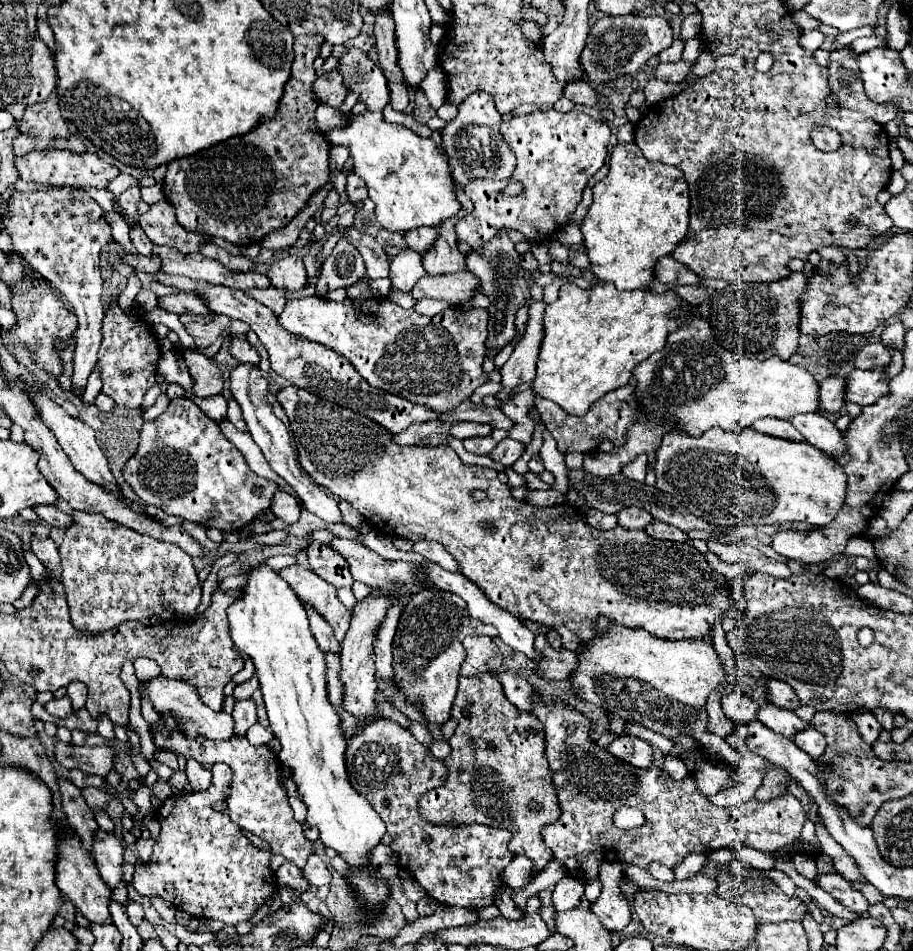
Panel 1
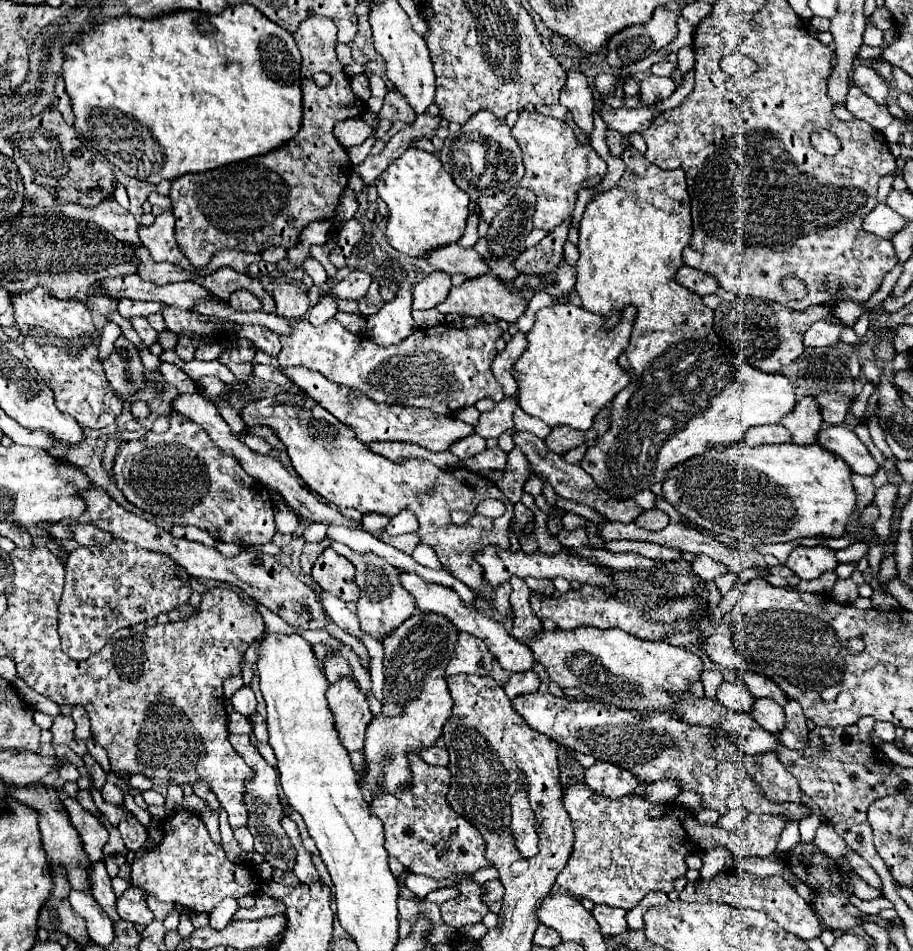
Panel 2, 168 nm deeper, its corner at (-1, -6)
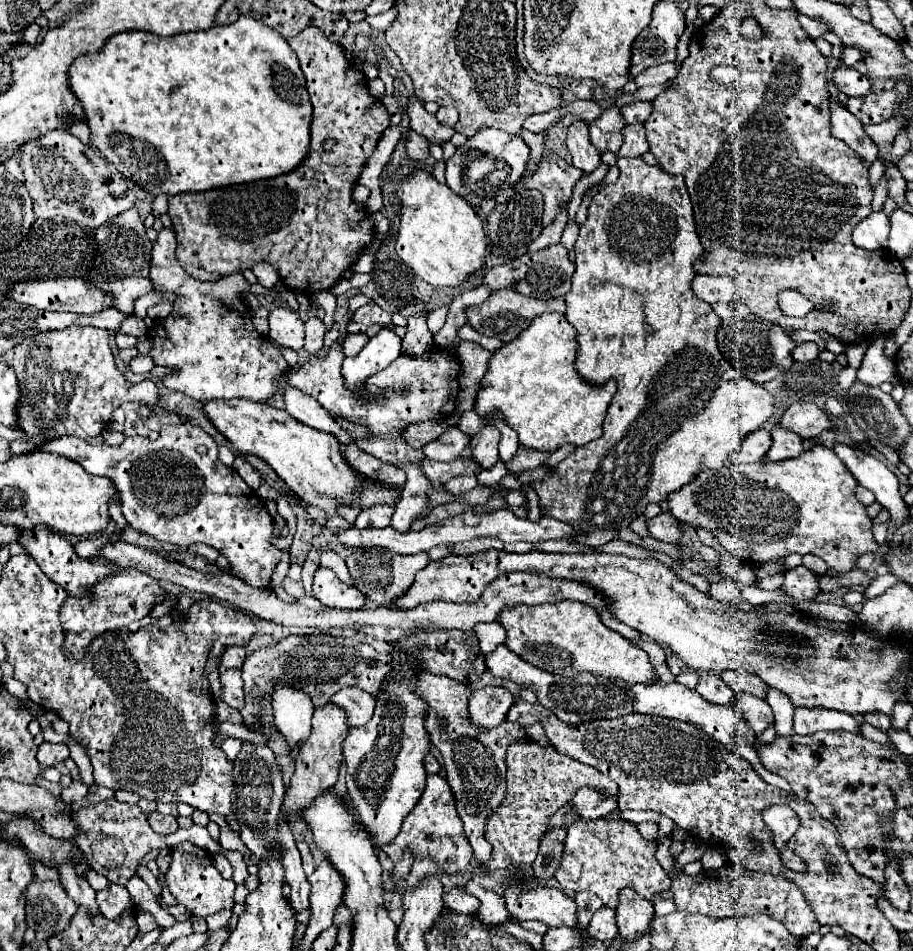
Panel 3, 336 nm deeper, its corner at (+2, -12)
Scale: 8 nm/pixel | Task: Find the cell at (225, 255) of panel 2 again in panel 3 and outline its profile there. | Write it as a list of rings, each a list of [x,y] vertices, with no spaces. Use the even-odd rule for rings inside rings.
[[[165,227],[159,231],[151,251],[151,281],[155,289],[177,295],[171,317],[155,321],[155,327],[149,331],[153,339],[149,355],[155,365],[179,369],[175,375],[165,377],[163,385],[197,401],[235,397],[249,401],[269,399],[275,393],[273,379],[283,375],[287,361],[279,349],[273,349],[273,345],[255,331],[251,311],[241,303],[241,293],[249,291],[251,283],[243,273],[225,275],[219,281],[197,281],[177,263],[175,247],[173,229]]]

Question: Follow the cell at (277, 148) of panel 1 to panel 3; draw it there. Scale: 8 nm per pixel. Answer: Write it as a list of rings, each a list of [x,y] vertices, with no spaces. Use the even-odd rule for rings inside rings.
[[[309,25],[299,35],[289,39],[289,45],[297,53],[313,103],[311,149],[303,163],[293,171],[277,175],[273,179],[209,189],[205,193],[179,193],[169,197],[169,217],[177,235],[179,265],[199,281],[217,281],[233,271],[245,271],[251,269],[255,263],[269,261],[291,291],[311,295],[313,291],[333,287],[339,281],[341,273],[357,259],[357,253],[373,239],[373,221],[363,207],[353,203],[351,191],[357,185],[361,167],[373,153],[381,133],[389,127],[389,113],[379,99],[373,99],[367,93],[365,75],[359,69],[353,69],[353,63],[343,57],[343,47],[331,43],[325,37],[323,29]],[[331,137],[337,141],[337,145],[333,147],[333,151],[325,153],[321,145],[325,139]]]

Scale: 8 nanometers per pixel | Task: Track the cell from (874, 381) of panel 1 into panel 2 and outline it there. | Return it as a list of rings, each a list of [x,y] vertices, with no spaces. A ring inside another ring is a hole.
[[[818,393],[814,395],[818,409],[822,413],[822,419],[830,425],[840,425],[846,417],[846,409],[852,403],[852,399],[848,399],[842,393]]]

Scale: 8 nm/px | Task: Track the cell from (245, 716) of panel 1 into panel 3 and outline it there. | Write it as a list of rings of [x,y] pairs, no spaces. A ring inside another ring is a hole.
[[[227,669],[225,673],[221,673],[221,681],[223,681],[223,701],[229,707],[243,709],[245,707],[245,693],[243,693],[241,671]]]

